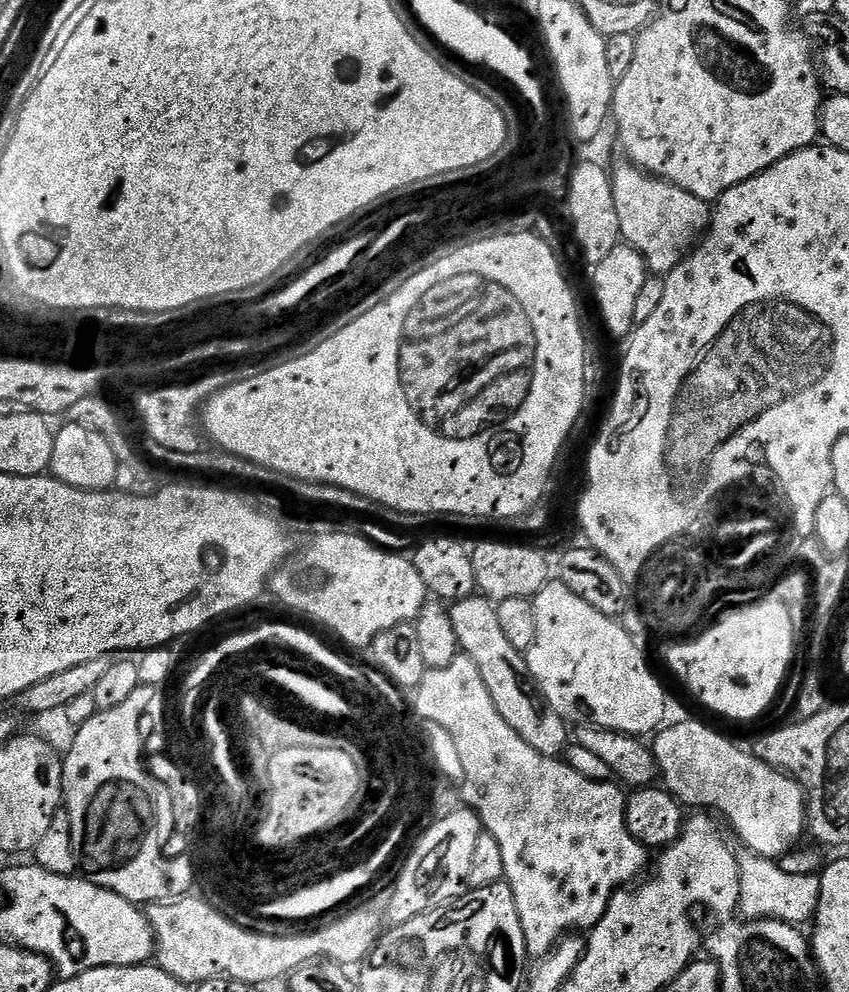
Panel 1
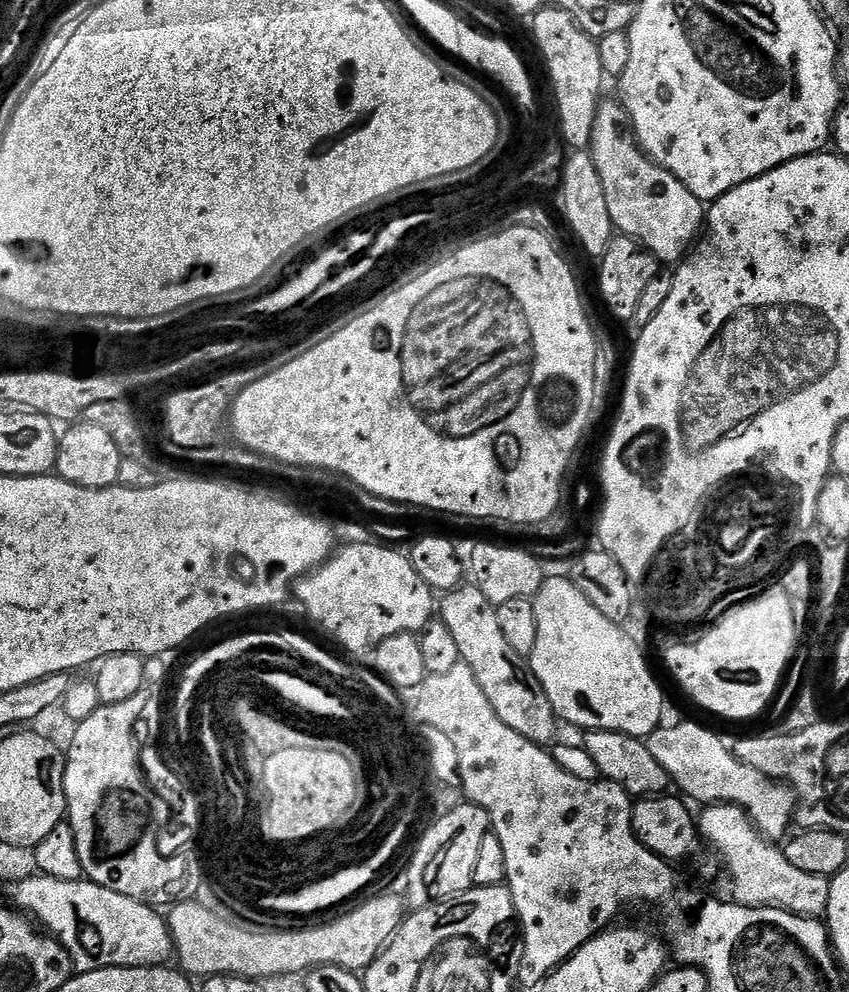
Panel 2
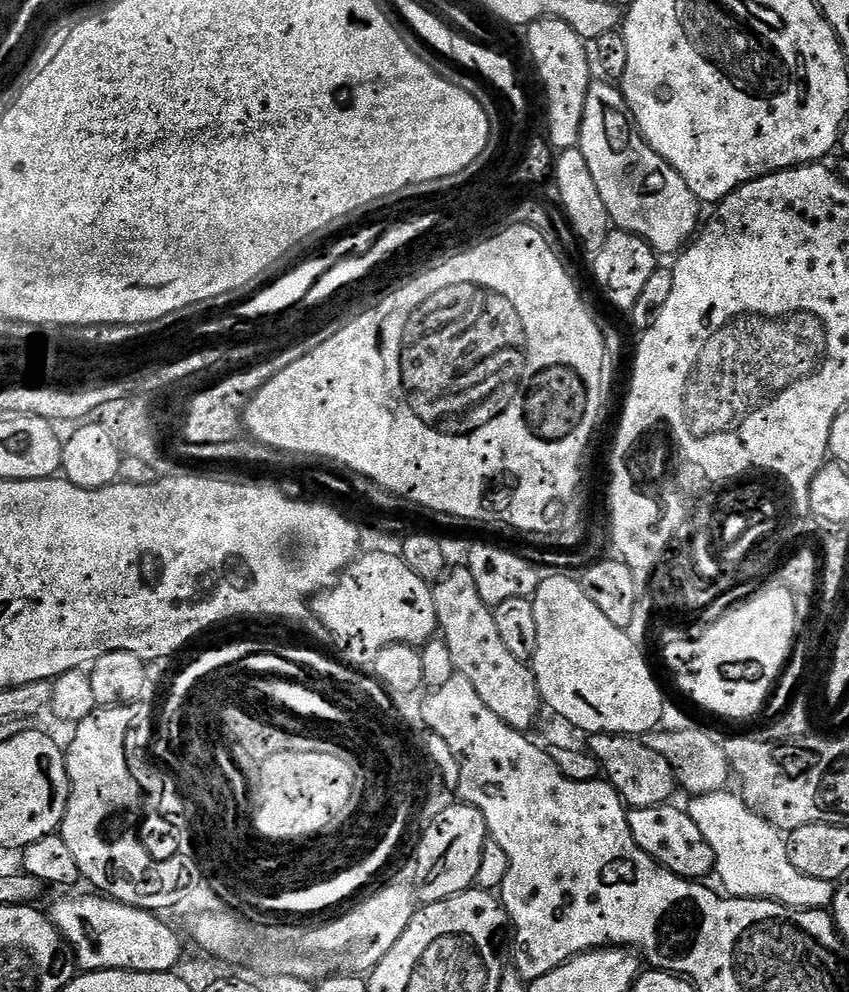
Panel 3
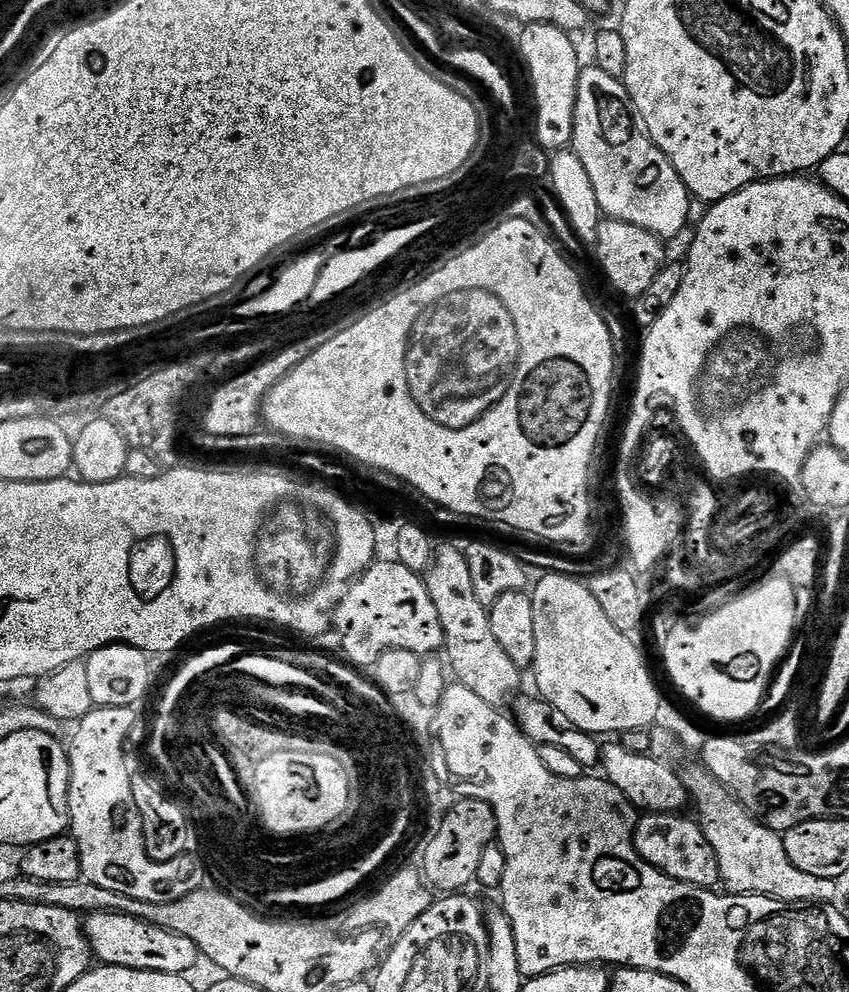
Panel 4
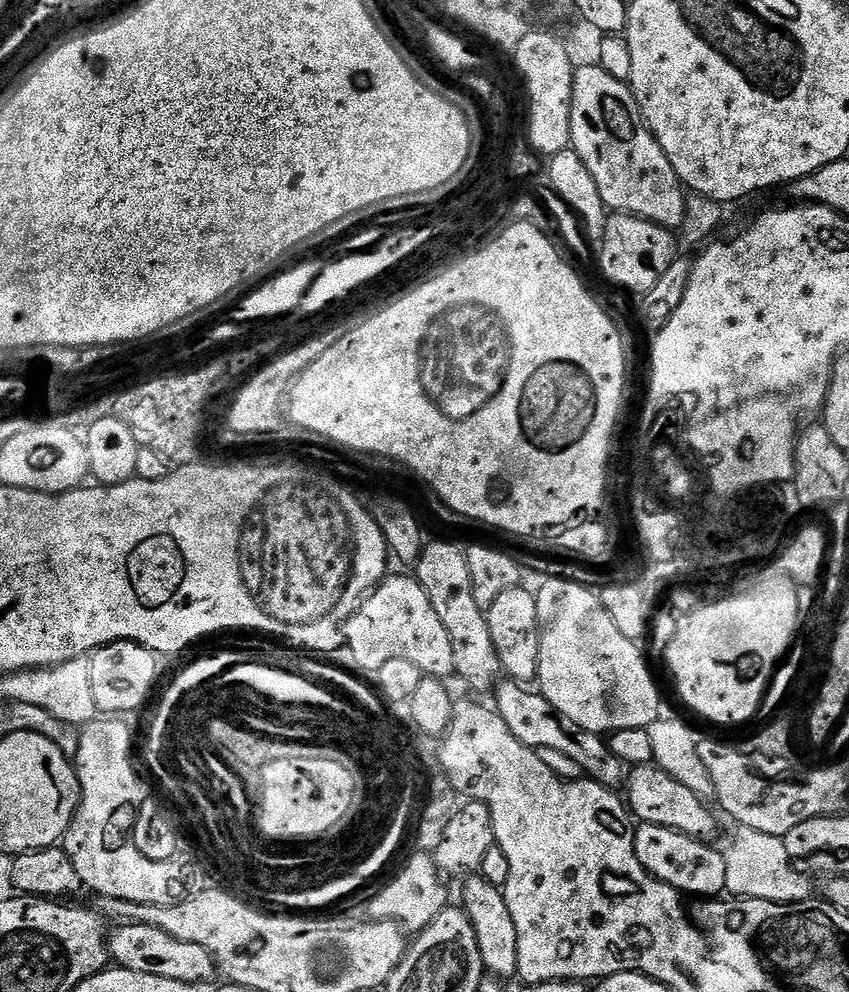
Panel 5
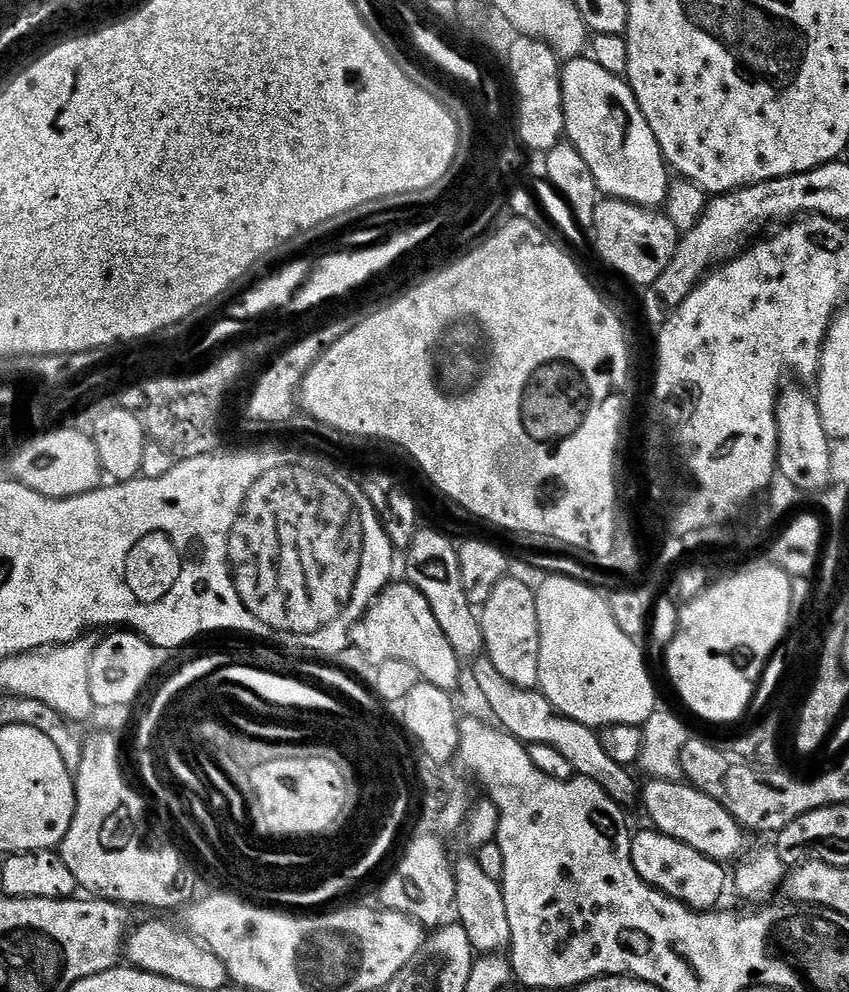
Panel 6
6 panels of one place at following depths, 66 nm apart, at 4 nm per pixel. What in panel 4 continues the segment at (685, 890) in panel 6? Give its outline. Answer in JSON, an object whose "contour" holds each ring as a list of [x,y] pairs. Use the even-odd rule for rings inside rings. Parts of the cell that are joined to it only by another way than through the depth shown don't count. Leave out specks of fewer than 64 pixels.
{"contour":[[[674,812],[641,815],[632,829],[632,841],[642,859],[670,878],[699,888],[715,889],[721,883],[718,854],[714,854],[714,846],[706,842],[703,827],[693,817],[692,820],[688,814]]]}

